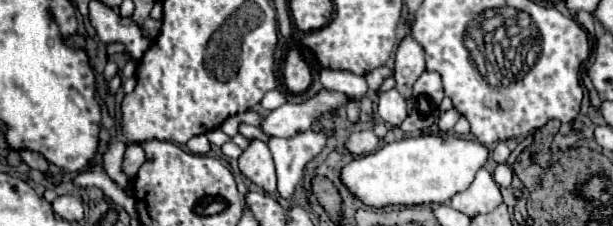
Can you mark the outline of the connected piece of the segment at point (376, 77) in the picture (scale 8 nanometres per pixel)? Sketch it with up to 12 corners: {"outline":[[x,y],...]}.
{"outline":[[376,68],[366,76],[368,86],[378,90],[392,70]]}

